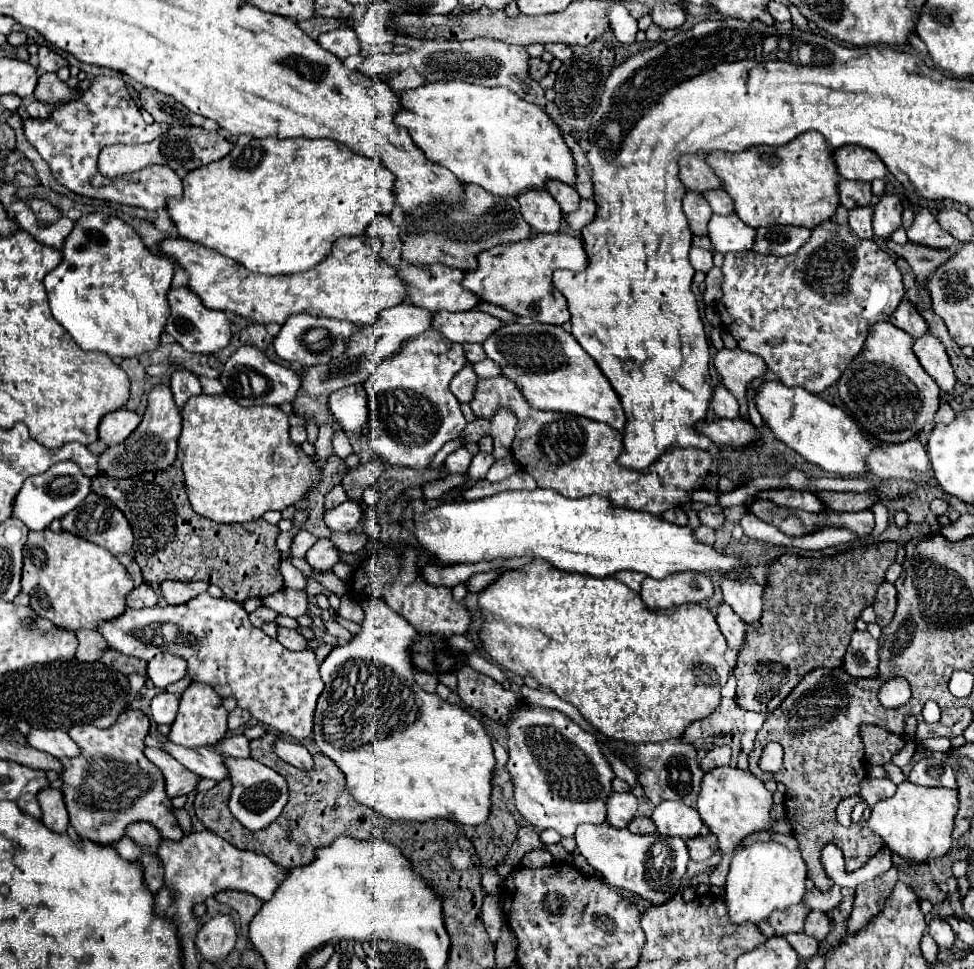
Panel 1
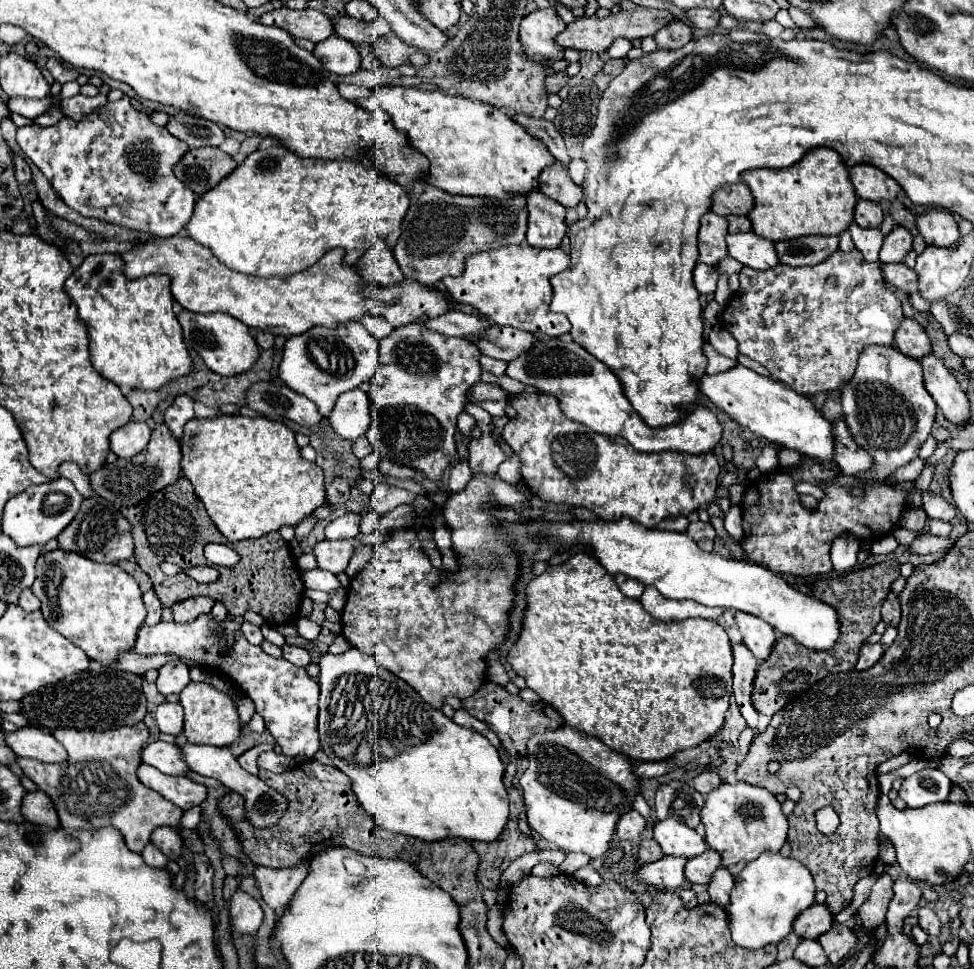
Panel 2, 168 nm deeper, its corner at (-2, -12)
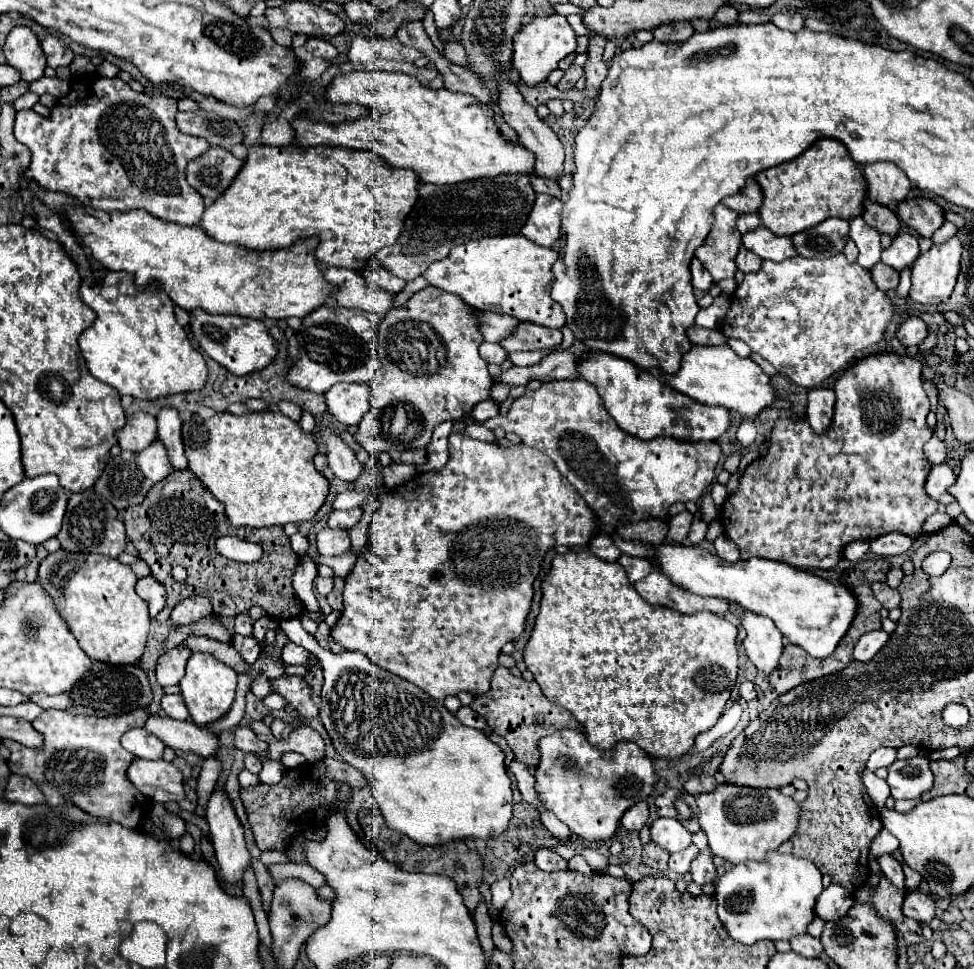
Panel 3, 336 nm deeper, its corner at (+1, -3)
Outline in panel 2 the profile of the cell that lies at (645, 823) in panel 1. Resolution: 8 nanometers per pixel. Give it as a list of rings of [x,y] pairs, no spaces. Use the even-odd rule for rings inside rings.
[[[643,839],[641,847],[639,847],[639,865],[647,865],[651,861],[659,861],[663,857],[663,851],[659,847],[659,843],[655,839]]]

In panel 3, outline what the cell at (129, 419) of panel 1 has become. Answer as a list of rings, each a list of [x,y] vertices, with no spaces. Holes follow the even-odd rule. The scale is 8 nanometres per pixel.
[[[136,412],[128,418],[124,428],[116,432],[122,450],[140,452],[156,438],[156,418],[146,412]]]

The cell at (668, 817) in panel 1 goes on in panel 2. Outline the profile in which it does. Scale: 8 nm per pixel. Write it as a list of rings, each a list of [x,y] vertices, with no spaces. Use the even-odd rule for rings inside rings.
[[[675,819],[657,821],[653,827],[653,839],[661,845],[665,855],[677,857],[697,857],[707,849],[705,839],[687,825],[681,825]]]

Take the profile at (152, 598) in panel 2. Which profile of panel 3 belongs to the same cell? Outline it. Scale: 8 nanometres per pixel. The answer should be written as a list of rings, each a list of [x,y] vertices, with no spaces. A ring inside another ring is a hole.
[[[146,576],[146,578],[138,580],[136,592],[142,596],[142,600],[146,600],[146,604],[150,608],[150,618],[156,618],[158,612],[166,604],[166,590],[164,590],[164,586],[160,582],[156,582],[154,576]]]

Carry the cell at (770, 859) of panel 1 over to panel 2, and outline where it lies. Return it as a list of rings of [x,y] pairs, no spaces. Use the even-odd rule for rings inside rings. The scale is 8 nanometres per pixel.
[[[769,851],[763,853],[755,861],[747,863],[745,869],[735,877],[731,901],[725,907],[729,927],[733,933],[733,941],[741,947],[747,947],[747,949],[759,949],[759,947],[765,947],[769,943],[777,945],[793,931],[793,921],[797,919],[797,915],[815,903],[815,891],[817,889],[815,889],[813,877],[811,877],[809,869],[803,867],[803,863],[799,863],[791,857],[781,857],[779,853],[769,853]]]

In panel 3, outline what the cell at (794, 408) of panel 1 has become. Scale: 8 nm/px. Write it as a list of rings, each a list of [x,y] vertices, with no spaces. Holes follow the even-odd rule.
[[[692,346],[692,350],[682,356],[678,374],[666,376],[666,380],[674,390],[702,404],[722,406],[744,418],[756,418],[766,408],[774,406],[780,398],[780,394],[772,388],[772,380],[756,362],[734,354],[728,346]]]

